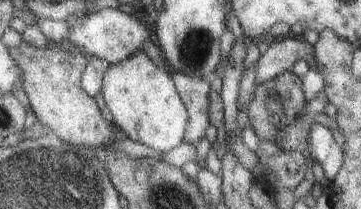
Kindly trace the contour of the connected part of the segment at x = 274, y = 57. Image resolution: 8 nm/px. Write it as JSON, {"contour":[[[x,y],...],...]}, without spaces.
{"contour":[[[290,35],[277,38],[277,42],[269,42],[268,48],[259,55],[253,74],[255,74],[255,86],[269,80],[283,71],[289,71],[289,68],[297,60],[305,60],[306,63],[313,58],[312,46],[306,43],[300,36]]]}

